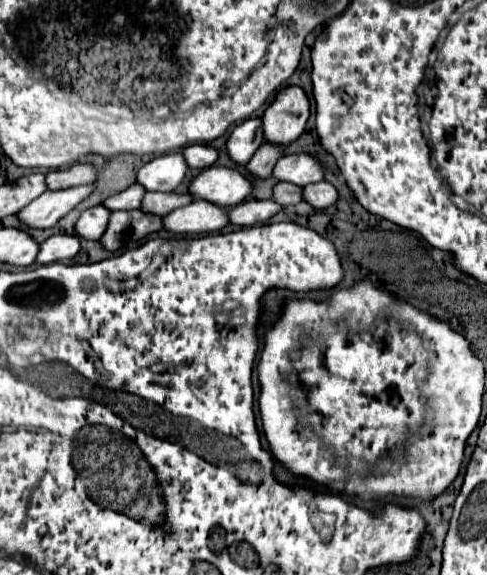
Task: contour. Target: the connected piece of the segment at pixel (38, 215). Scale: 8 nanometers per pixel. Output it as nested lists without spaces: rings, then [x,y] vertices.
[[[95,184],[73,186],[71,190],[47,190],[39,198],[35,198],[29,206],[25,206],[17,216],[27,226],[51,228],[61,216],[65,216],[79,202],[91,196],[93,190],[95,190]]]

